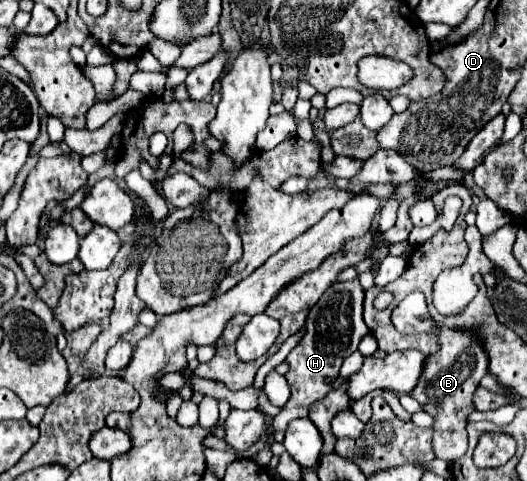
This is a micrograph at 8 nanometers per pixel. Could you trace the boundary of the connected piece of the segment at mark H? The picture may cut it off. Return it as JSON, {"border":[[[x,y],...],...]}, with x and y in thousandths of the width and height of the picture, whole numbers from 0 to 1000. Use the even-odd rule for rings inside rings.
{"border":[[[632,590],[624,611],[613,611],[598,644],[590,644],[583,661],[583,694],[579,703],[552,728],[545,740],[548,773],[541,778],[541,790],[552,807],[548,836],[533,848],[526,865],[518,865],[518,894],[541,894],[545,881],[560,869],[579,869],[586,857],[586,844],[602,832],[609,832],[632,802],[632,794],[643,782],[643,765],[651,748],[677,728],[685,703],[700,694],[700,682],[689,669],[689,611],[670,607],[666,599],[651,590]],[[639,595],[639,603],[636,603]],[[628,632],[628,636],[624,636]]]}

